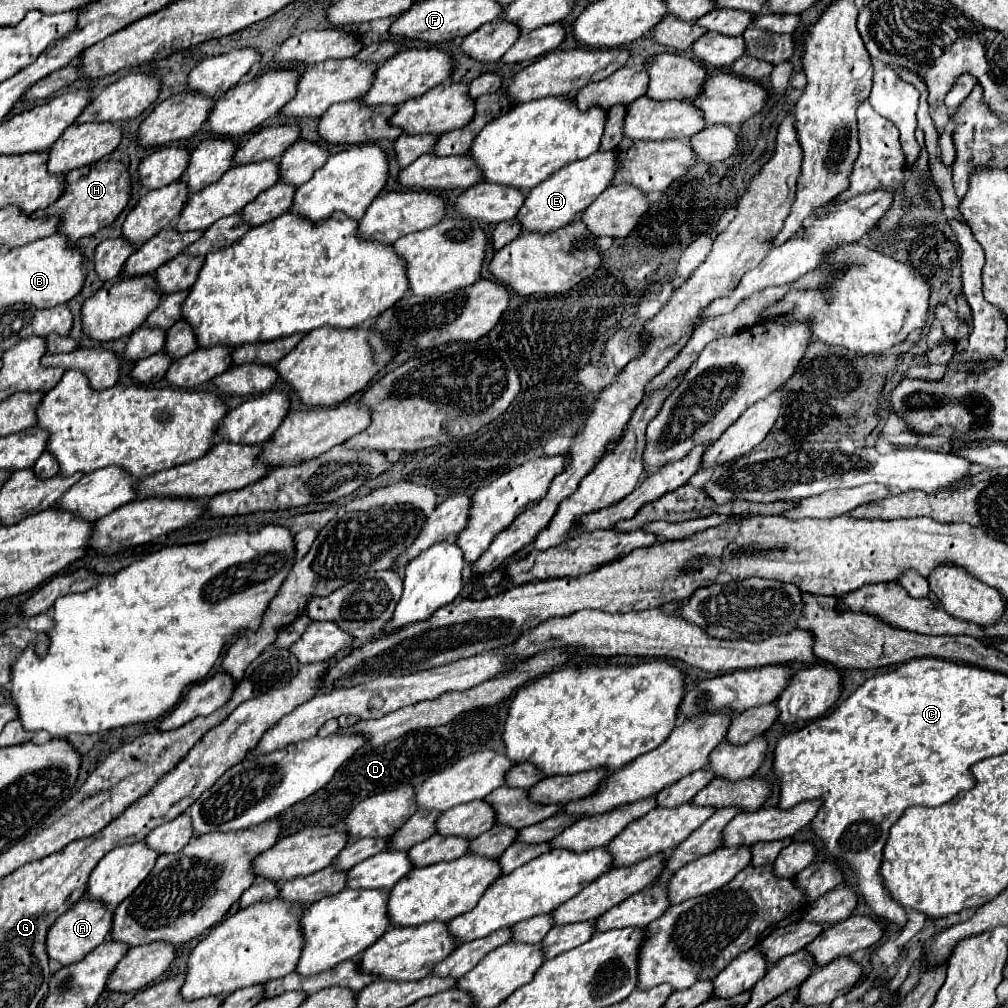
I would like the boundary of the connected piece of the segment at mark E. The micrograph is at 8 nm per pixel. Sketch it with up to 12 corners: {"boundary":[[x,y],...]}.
{"boundary":[[596,151],[536,185],[518,219],[548,233],[582,217],[618,171]]}

